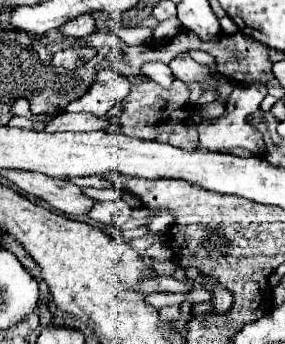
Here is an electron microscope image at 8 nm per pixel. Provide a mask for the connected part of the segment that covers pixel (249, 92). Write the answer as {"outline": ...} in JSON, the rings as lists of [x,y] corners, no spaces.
{"outline":[[[249,84],[249,86],[235,86],[235,90],[231,92],[227,104],[225,104],[225,114],[221,118],[215,120],[205,120],[203,124],[199,124],[197,132],[199,132],[199,146],[211,152],[221,152],[221,150],[233,150],[233,148],[245,148],[249,150],[253,156],[263,158],[265,156],[265,146],[263,146],[263,138],[261,132],[255,130],[251,124],[247,124],[247,116],[259,110],[261,100],[267,96],[267,88],[263,84]]]}

